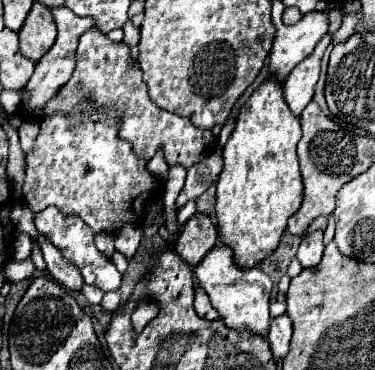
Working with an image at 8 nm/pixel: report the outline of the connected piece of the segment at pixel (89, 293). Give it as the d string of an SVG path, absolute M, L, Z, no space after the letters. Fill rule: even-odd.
M86 284L83 285L81 292L90 304L100 304L104 296L103 291L95 286L89 286Z

